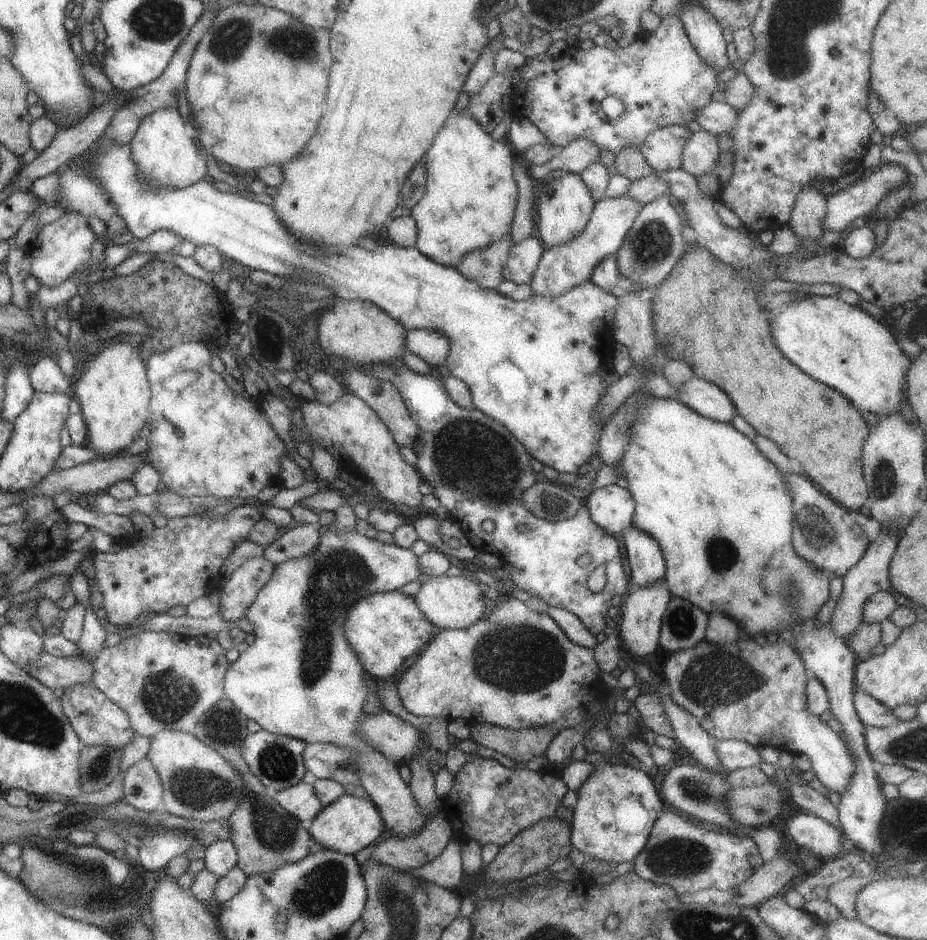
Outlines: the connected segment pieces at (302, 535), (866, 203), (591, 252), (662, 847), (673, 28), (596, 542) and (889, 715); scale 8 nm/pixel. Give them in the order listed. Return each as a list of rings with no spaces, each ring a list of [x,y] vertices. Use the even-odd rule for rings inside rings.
[[[307,517],[301,526],[284,530],[281,536],[264,547],[262,557],[277,566],[289,559],[298,559],[308,555],[317,545],[321,533],[322,517]]]
[[[890,163],[873,169],[872,174],[865,180],[857,180],[846,188],[838,190],[835,194],[828,195],[825,201],[823,221],[824,230],[842,231],[845,226],[866,221],[871,212],[879,204],[879,201],[890,191],[903,185],[910,179],[910,174],[900,165]]]
[[[625,193],[619,197],[603,198],[594,203],[589,220],[578,235],[556,247],[545,248],[545,252],[539,257],[535,270],[527,282],[528,287],[532,288],[531,298],[537,295],[556,297],[576,284],[587,281],[592,268],[595,268],[598,262],[606,256],[615,254],[644,204],[628,197]]]
[[[663,811],[651,825],[643,848],[635,855],[632,871],[646,881],[671,887],[678,896],[707,888],[729,890],[751,876],[761,863],[751,837],[715,833],[673,812]]]
[[[667,15],[659,21],[659,25],[653,32],[643,36],[643,38],[637,38],[632,40],[627,46],[606,48],[602,46],[592,45],[590,49],[580,49],[577,45],[572,44],[567,46],[566,49],[557,57],[550,57],[546,51],[535,55],[531,60],[527,58],[525,63],[520,67],[518,72],[517,86],[514,87],[515,92],[513,94],[521,94],[521,100],[524,102],[525,118],[535,125],[535,128],[539,129],[546,136],[546,140],[549,144],[556,146],[556,149],[563,148],[567,143],[570,143],[575,139],[587,139],[589,142],[598,146],[600,150],[610,150],[613,154],[618,153],[622,148],[625,147],[637,147],[643,142],[644,136],[650,133],[652,130],[666,127],[667,125],[683,125],[685,123],[694,120],[694,116],[698,110],[716,99],[716,92],[719,87],[717,84],[716,76],[717,73],[714,69],[704,62],[704,60],[695,52],[693,45],[690,43],[688,36],[686,35],[683,23],[679,17],[675,15]],[[607,96],[613,96],[623,104],[623,111],[616,118],[609,118],[601,111],[599,102]]]
[[[401,358],[393,359],[387,364],[396,370],[389,382],[400,392],[411,418],[418,426],[417,440],[412,444],[412,449],[417,454],[415,469],[422,482],[431,486],[433,496],[439,501],[439,506],[447,511],[448,519],[457,524],[468,544],[477,552],[495,554],[502,564],[513,566],[511,571],[506,571],[505,576],[516,588],[538,596],[549,607],[572,612],[589,634],[594,637],[599,634],[608,625],[605,618],[607,609],[611,606],[611,598],[615,595],[624,596],[627,592],[628,579],[623,574],[617,540],[591,520],[585,505],[579,507],[570,519],[562,521],[544,521],[533,516],[525,505],[520,504],[519,498],[522,487],[537,481],[536,473],[529,467],[532,456],[524,446],[503,425],[485,416],[480,410],[457,406],[445,392],[439,376],[432,373],[416,374],[403,364]],[[519,526],[524,526],[525,531],[519,531]],[[601,564],[605,567],[605,584],[600,592],[591,593],[585,588],[585,581],[589,573]]]
[[[852,689],[852,705],[857,720],[865,727],[890,727],[899,722],[892,711],[859,689]]]

